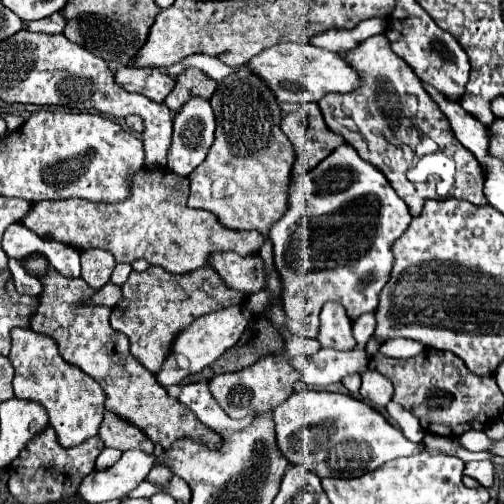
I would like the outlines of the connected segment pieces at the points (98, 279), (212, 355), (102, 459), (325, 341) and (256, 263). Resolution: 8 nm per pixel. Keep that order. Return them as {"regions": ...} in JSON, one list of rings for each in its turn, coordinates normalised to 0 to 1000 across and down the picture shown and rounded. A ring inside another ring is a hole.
{"regions":[[[[194,492],[163,500],[159,520],[163,520],[163,552],[183,571],[202,571],[218,556],[218,544],[230,528],[226,508],[218,500],[194,496]]],[[[456,607],[437,619],[421,619],[413,627],[389,631],[369,655],[361,655],[353,663],[357,671],[345,675],[337,706],[329,710],[321,734],[310,742],[313,762],[325,770],[333,770],[341,762],[357,762],[369,746],[389,742],[389,738],[405,734],[409,726],[417,726],[429,710],[437,710],[444,702],[444,694],[460,690],[476,675],[476,663],[488,655],[492,635],[496,635],[492,611],[476,611],[476,607]]],[[[206,889],[206,897],[190,909],[190,933],[210,933],[222,921],[230,921],[230,913],[238,913],[242,897],[226,893],[226,889]]],[[[647,599],[643,615],[635,619],[635,663],[627,671],[639,690],[663,694],[694,694],[702,690],[698,651],[690,639],[690,623],[667,599]]],[[[421,504],[417,528],[440,548],[448,567],[480,579],[512,579],[524,571],[524,524],[512,504],[476,512],[472,504]]]]}

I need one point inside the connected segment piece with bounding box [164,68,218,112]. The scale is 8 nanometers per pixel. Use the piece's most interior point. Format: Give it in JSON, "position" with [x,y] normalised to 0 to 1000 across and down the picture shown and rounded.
{"position":[383,163]}

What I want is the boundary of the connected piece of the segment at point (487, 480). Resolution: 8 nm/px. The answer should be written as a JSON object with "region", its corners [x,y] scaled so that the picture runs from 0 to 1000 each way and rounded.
{"region":[[[929,917],[921,940],[944,948],[960,968],[972,968],[980,960],[980,921],[976,917]]]}

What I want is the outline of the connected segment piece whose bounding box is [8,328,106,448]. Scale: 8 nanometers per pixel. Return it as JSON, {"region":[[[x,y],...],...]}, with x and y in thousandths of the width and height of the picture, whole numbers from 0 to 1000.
{"region":[[[24,651],[20,718],[32,734],[28,782],[32,790],[75,794],[99,825],[99,845],[115,861],[115,877],[127,889],[155,885],[194,861],[206,829],[206,774],[155,726],[131,718],[111,687],[111,675],[91,663],[71,663],[60,651]]]}

